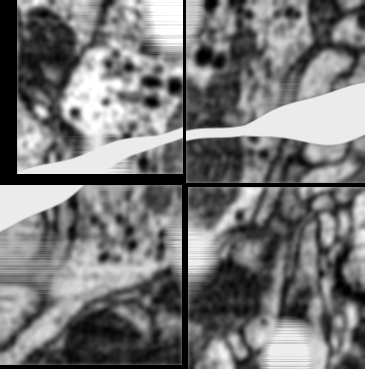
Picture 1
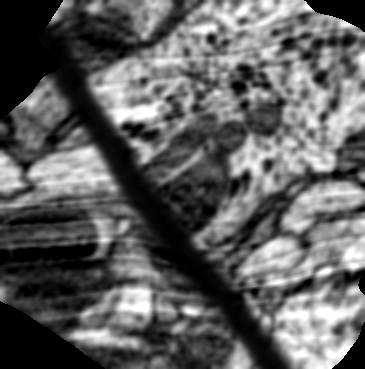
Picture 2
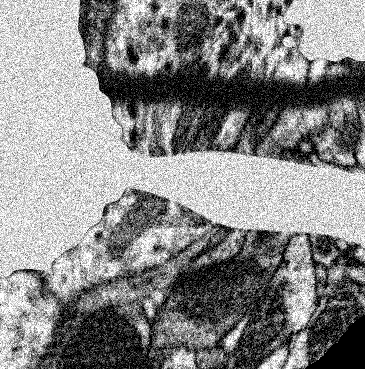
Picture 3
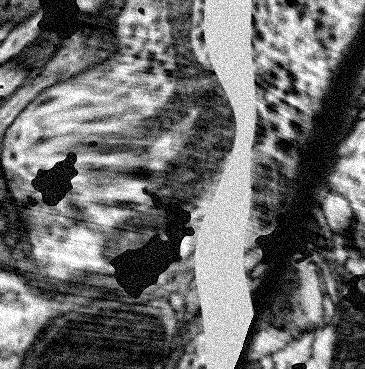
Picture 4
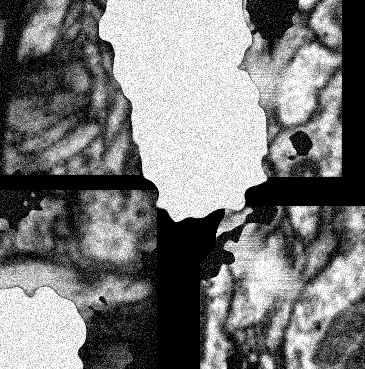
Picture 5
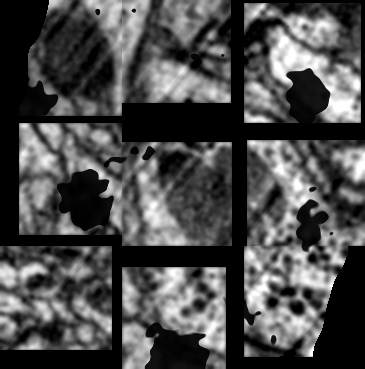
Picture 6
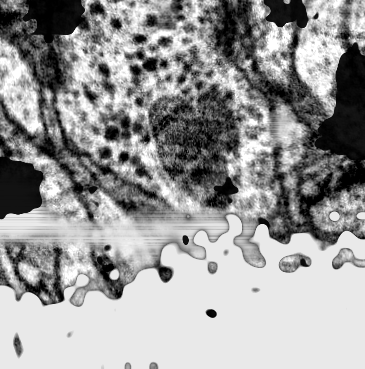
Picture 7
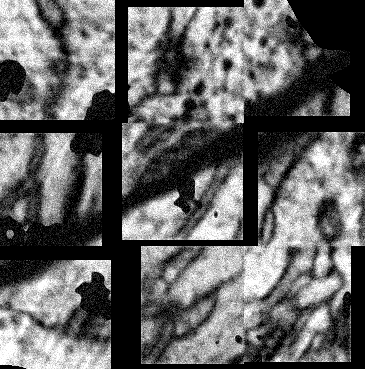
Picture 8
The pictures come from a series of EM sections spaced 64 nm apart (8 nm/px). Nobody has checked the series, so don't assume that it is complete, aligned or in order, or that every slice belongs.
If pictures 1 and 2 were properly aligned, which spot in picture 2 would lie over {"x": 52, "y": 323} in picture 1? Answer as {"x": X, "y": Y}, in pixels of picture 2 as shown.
{"x": 4, "y": 205}

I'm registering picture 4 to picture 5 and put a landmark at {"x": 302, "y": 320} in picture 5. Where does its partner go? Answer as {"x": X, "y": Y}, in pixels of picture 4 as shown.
{"x": 34, "y": 118}

